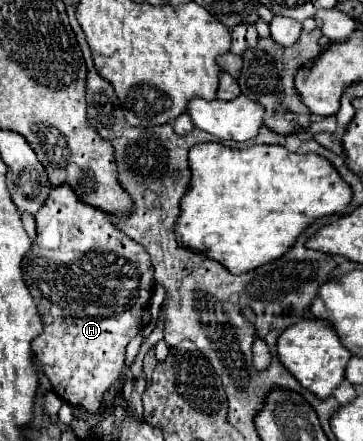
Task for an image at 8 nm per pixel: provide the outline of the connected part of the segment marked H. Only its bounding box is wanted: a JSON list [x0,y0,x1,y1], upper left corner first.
[24,184,154,412]

